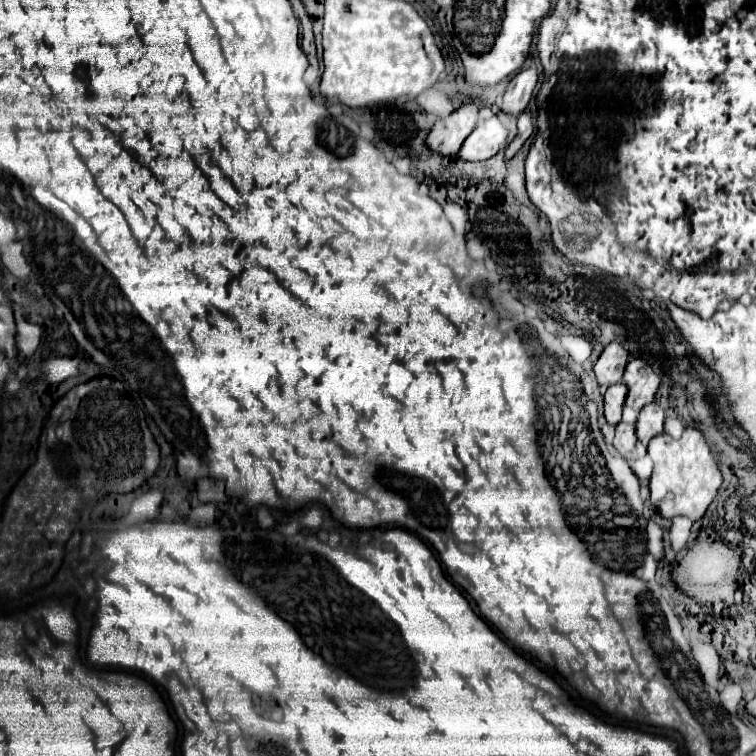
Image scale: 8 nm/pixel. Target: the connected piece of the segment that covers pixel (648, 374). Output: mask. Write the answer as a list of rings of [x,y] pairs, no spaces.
[[[633,359],[627,363],[623,385],[629,389],[625,405],[631,407],[633,411],[641,411],[645,405],[649,405],[655,399],[659,377],[643,359]]]

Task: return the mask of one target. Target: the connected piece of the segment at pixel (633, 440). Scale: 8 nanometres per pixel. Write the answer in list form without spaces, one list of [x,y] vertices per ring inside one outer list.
[[[619,423],[615,427],[615,439],[613,439],[613,447],[629,461],[639,459],[645,455],[645,445],[639,443],[637,435],[635,435],[635,427],[633,425],[625,425]]]

